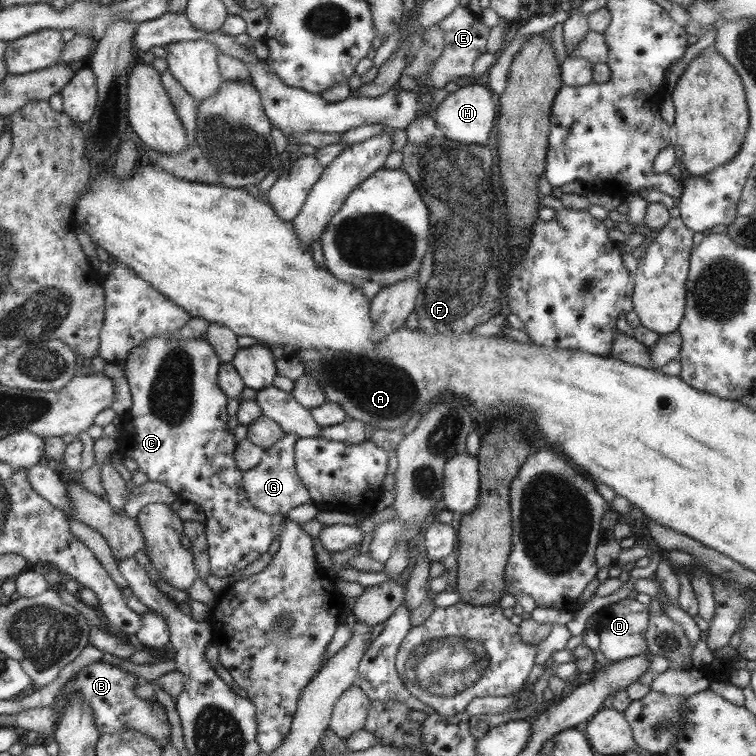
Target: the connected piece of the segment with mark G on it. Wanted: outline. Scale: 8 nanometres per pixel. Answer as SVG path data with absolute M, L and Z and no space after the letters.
M284 433L277 443L265 449L264 456L250 469L243 472L243 489L247 491L249 503L259 511L265 511L267 515L285 516L289 510L301 504L311 503L311 494L307 487L300 481L295 467L295 434Z

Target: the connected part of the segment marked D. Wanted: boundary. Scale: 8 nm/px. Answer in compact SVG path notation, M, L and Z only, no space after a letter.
M627 598L615 604L600 608L595 621L595 632L599 637L599 650L611 663L623 658L636 657L646 653L644 632L648 626L647 605L639 602L629 602Z

